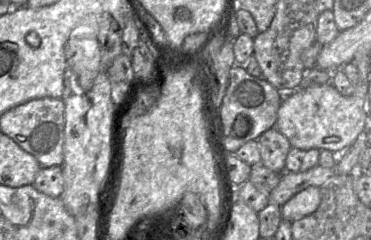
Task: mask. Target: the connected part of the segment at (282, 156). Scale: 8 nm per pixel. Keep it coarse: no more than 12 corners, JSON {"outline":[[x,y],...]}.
{"outline":[[272,127],[255,140],[261,164],[282,174],[291,148]]}

